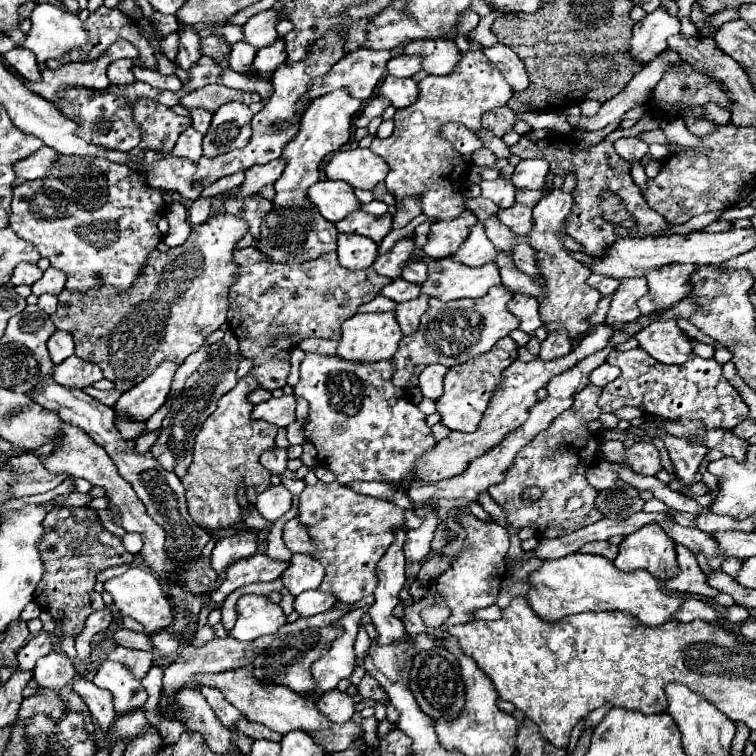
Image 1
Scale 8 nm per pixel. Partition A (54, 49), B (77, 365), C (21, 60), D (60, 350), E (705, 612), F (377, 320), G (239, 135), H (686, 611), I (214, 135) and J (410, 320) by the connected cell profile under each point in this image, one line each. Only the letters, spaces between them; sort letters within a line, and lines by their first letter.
A
B
C
D
E H
F
G I
J

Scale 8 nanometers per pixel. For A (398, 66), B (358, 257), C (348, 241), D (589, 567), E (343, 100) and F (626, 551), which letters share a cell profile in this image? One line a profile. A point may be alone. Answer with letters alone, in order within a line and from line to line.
A
B C
D
E
F

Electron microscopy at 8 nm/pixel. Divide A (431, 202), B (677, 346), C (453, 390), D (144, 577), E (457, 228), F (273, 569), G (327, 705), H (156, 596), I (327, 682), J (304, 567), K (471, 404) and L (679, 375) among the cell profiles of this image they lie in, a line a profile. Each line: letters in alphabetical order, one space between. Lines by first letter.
A
B
C K
D H
E
F
G
I
J
L

